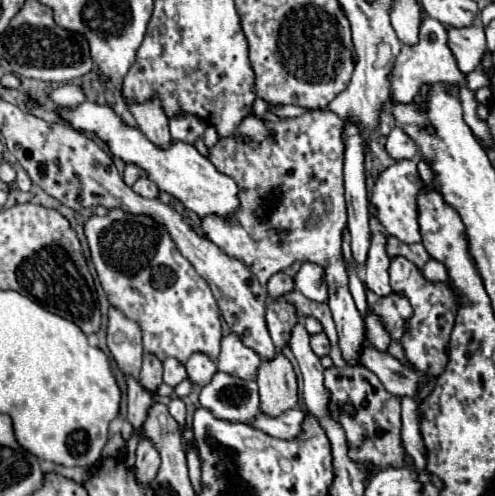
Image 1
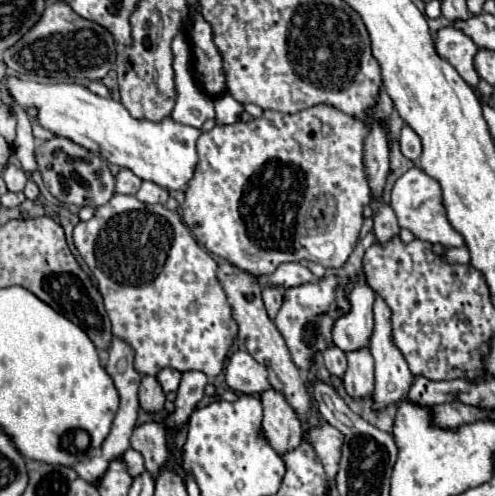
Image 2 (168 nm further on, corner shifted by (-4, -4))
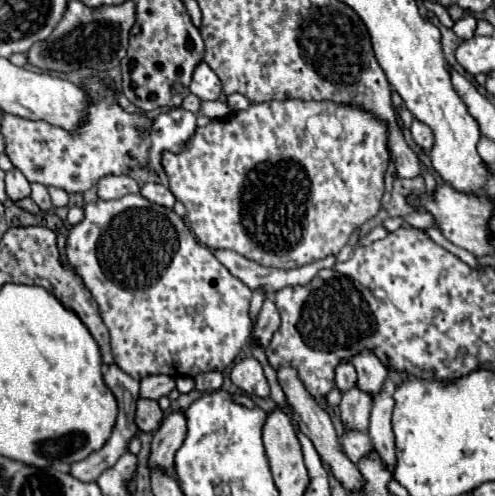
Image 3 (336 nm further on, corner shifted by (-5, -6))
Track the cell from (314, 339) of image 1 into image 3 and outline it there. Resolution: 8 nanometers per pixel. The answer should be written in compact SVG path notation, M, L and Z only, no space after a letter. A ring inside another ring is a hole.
M343 362L335 368L335 386L345 392L349 390L351 386L355 386L357 382L357 374L355 374L355 368L349 364L349 362Z

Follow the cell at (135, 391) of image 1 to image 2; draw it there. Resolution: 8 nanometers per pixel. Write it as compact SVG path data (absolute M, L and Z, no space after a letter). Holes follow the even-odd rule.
M148 422L134 428L134 434L130 438L132 448L138 450L144 456L144 466L152 474L152 478L158 478L160 470L168 462L168 448L166 448L166 428L156 422Z

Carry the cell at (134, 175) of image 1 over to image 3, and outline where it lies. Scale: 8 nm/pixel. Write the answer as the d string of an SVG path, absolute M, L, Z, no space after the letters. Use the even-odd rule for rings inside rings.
M127 174L127 176L105 176L97 184L99 198L101 200L115 200L125 194L139 194L139 184Z

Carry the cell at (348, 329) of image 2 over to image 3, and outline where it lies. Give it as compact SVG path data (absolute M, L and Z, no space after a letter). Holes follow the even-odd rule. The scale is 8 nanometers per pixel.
M359 352L351 358L351 364L355 366L359 376L359 388L371 396L377 394L387 376L387 368L383 368L375 352Z

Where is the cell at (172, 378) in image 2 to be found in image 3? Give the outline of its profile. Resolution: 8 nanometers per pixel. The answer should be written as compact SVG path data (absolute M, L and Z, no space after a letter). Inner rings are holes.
M147 376L141 380L141 398L153 398L159 400L161 396L167 396L175 388L173 376Z

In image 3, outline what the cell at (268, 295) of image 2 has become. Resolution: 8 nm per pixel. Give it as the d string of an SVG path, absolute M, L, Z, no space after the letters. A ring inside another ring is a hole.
M265 298L263 308L259 312L259 318L257 318L257 324L253 328L253 336L263 346L267 346L277 328L279 328L279 310L275 308L275 302L271 298Z

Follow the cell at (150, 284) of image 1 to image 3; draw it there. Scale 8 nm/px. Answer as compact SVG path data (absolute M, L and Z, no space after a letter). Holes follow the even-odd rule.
M127 194L127 196L117 198L117 200L97 200L97 202L87 204L85 206L85 220L75 224L69 232L67 258L73 266L73 270L83 278L83 282L89 288L89 292L93 294L95 302L99 304L101 318L111 334L111 348L113 348L115 364L135 380L141 380L141 378L151 376L151 374L169 374L169 376L177 378L177 376L199 376L199 374L209 372L209 370L223 372L237 358L237 354L243 350L243 346L251 334L251 320L249 320L251 290L241 280L231 276L231 272L215 258L213 250L209 250L207 246L197 242L195 234L187 228L183 218L179 218L169 208L151 204L141 194Z

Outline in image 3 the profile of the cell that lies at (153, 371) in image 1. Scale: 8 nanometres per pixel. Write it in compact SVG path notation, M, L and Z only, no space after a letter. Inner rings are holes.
M139 398L137 400L137 426L143 432L153 432L159 428L163 420L163 410L159 406L157 400L147 400L147 398Z

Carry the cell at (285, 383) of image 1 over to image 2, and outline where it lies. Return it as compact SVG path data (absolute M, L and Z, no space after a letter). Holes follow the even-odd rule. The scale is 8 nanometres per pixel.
M276 390L262 392L262 406L264 406L264 420L262 420L262 432L268 440L268 444L284 456L286 452L294 450L302 442L302 424L294 410L290 410L286 398L278 394Z

